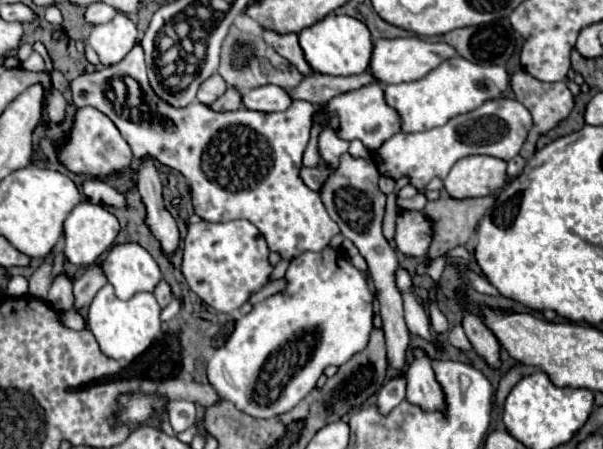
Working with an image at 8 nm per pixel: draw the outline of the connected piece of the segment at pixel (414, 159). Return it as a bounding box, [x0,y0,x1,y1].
[378,98,532,190]

